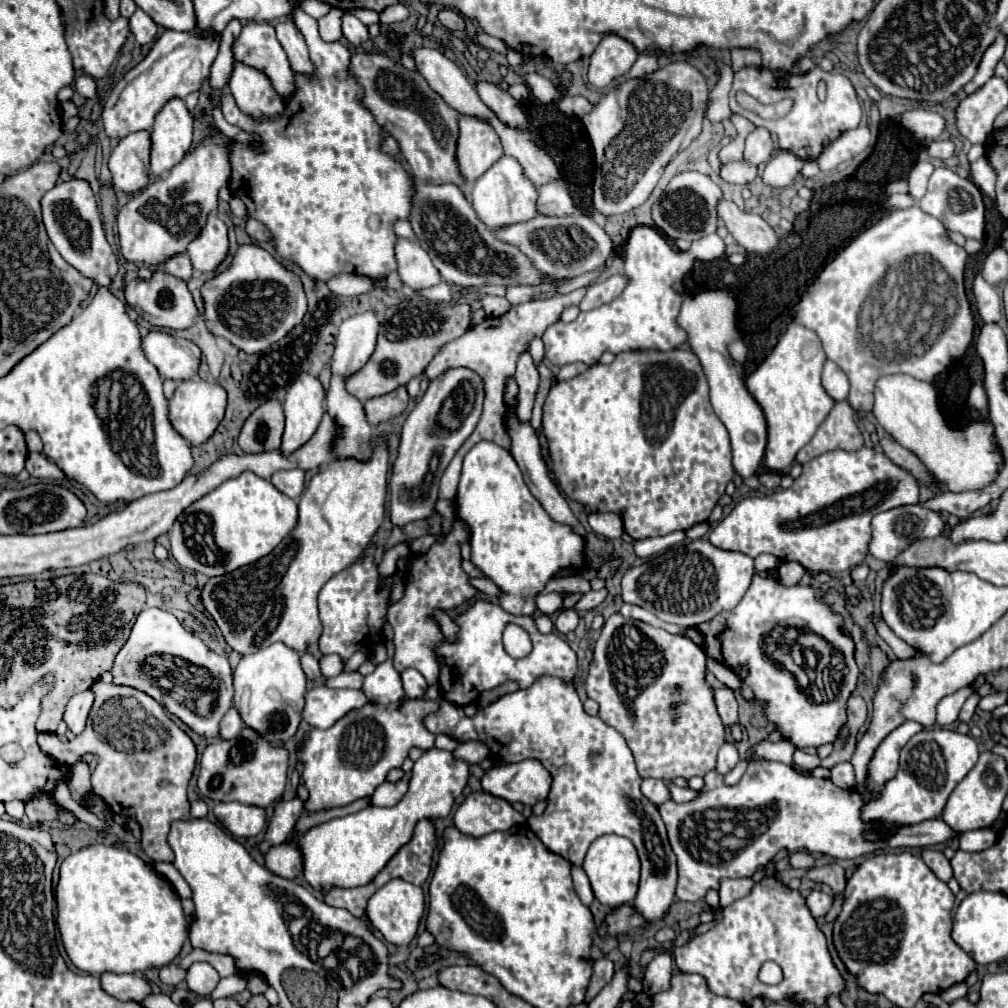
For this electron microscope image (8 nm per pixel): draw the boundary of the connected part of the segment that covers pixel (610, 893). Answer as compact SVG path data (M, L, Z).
M601 835L597 837L583 861L583 869L591 881L595 899L607 907L619 907L625 903L633 903L639 889L639 857L635 845L627 837L619 835Z

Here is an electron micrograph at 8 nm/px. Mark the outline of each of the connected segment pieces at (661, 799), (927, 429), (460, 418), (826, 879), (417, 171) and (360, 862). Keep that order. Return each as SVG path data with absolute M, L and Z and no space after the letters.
M643 779L641 791L657 807L663 805L663 803L667 803L667 801L671 801L671 793L669 793L667 785L661 779Z
M887 375L875 385L873 415L877 423L905 449L915 453L921 463L953 493L977 491L991 485L1003 465L1003 455L995 445L995 427L989 421L971 421L963 431L949 425L933 385L911 375Z
M455 369L443 373L435 379L419 405L409 413L399 443L399 455L393 463L393 473L389 481L391 489L391 521L395 525L405 525L415 519L431 519L437 515L435 503L439 493L439 481L463 445L463 441L473 433L483 407L483 381L479 375L467 369Z
M831 863L831 865L825 865L825 867L813 867L807 871L805 875L807 879L813 879L813 881L819 881L819 883L825 883L831 887L833 891L833 897L835 897L835 903L833 903L833 909L825 915L827 921L833 921L839 911L841 911L841 903L843 903L843 889L845 889L845 869L837 863Z
M355 53L349 63L349 73L363 87L361 105L373 113L375 121L383 129L395 135L395 139L399 141L401 153L407 159L413 175L423 181L455 183L461 189L465 189L465 181L459 179L459 171L455 167L455 139L457 139L457 115L459 113L451 111L451 107L447 107L447 103L435 91L431 91L431 87L421 77L421 73L409 71L409 69L405 71L401 63L395 63L385 55L373 55L373 53Z
M435 747L425 751L423 757L415 761L409 791L395 807L369 805L359 813L315 825L299 839L307 883L319 893L327 893L333 887L353 889L371 883L387 861L409 843L417 821L447 817L451 813L455 799L467 785L467 777L469 765L455 761L451 751L439 751Z

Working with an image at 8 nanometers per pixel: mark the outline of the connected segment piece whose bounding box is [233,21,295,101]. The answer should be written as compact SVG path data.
M255 21L247 23L241 29L241 33L235 39L235 43L233 43L233 53L235 53L235 59L239 63L245 63L249 67L255 67L255 69L263 71L269 77L273 89L279 93L279 97L283 101L287 101L295 93L295 75L293 75L293 69L291 69L291 65L287 61L287 55L285 55L283 47L279 45L279 41L275 37L273 25L269 25L269 23L255 23Z

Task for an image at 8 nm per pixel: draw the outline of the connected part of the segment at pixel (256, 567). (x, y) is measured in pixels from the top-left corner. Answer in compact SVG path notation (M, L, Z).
M379 437L379 445L373 449L373 457L367 463L345 459L335 459L327 469L319 471L307 491L299 501L299 525L291 531L275 551L259 559L257 563L235 569L227 575L211 577L201 589L201 601L209 615L215 619L221 629L227 645L241 653L249 655L261 647L269 647L275 641L285 643L287 647L307 653L307 647L313 647L321 635L321 621L317 615L317 595L321 587L339 571L349 567L361 557L361 551L377 533L377 527L383 521L383 505L387 495L387 445L385 437Z

